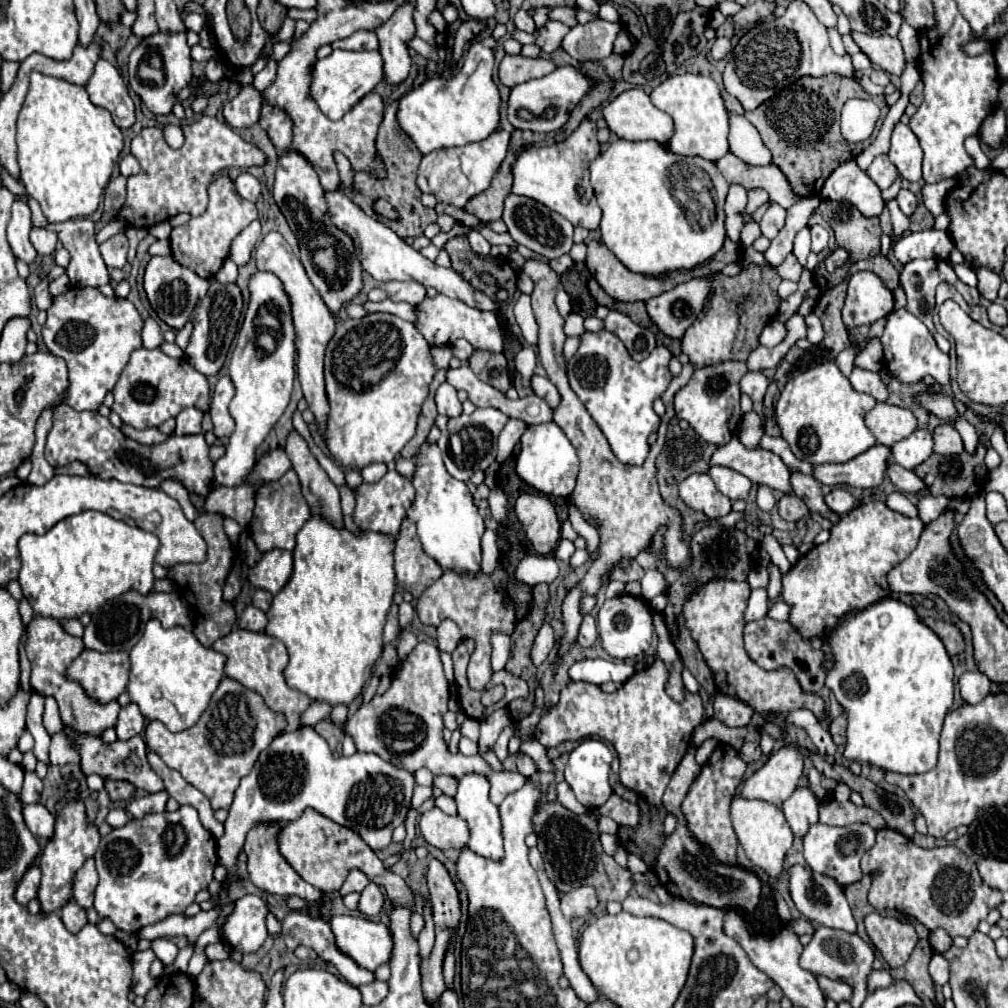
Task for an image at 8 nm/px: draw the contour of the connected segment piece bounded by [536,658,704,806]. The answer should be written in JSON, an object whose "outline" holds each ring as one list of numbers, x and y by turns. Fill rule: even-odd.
{"outline":[[656,658,652,666,630,676,614,694,606,694,588,682,570,682,560,692,558,706,544,712,540,718,536,738,546,748,554,748,566,740,582,740,586,736,608,740,620,758,620,782,642,794,650,804,660,806,662,794,690,746,692,732,704,716,702,698,698,694,686,690,684,702,676,702,668,698,666,688,668,666,664,666,660,658]]}

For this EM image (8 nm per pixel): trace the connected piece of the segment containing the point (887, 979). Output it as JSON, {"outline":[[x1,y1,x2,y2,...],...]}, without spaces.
{"outline":[[874,970,868,976,868,992,884,988,884,986,890,986,890,984,892,984,892,976,890,976,888,970]]}

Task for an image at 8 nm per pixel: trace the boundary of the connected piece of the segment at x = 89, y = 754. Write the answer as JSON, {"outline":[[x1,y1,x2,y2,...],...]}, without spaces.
{"outline":[[64,728,76,742,80,748,80,768,84,774,100,774,102,778,112,778,112,780,128,780,132,782,136,788,142,788,150,794,154,792,162,792,164,790,164,782,162,778,150,768,148,760,146,760,146,742,142,740,142,736,134,736,130,740,118,740,114,744,106,744,100,738,88,736,88,734,78,734,72,732,68,728]]}

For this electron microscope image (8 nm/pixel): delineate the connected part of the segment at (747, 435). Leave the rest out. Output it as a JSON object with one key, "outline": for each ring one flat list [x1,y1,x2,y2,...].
{"outline":[[748,412,744,414,742,422,740,422,740,428,738,428,738,440,746,446,746,448,756,448,760,438,764,434,764,428,762,428,762,418,756,414,756,412]]}

